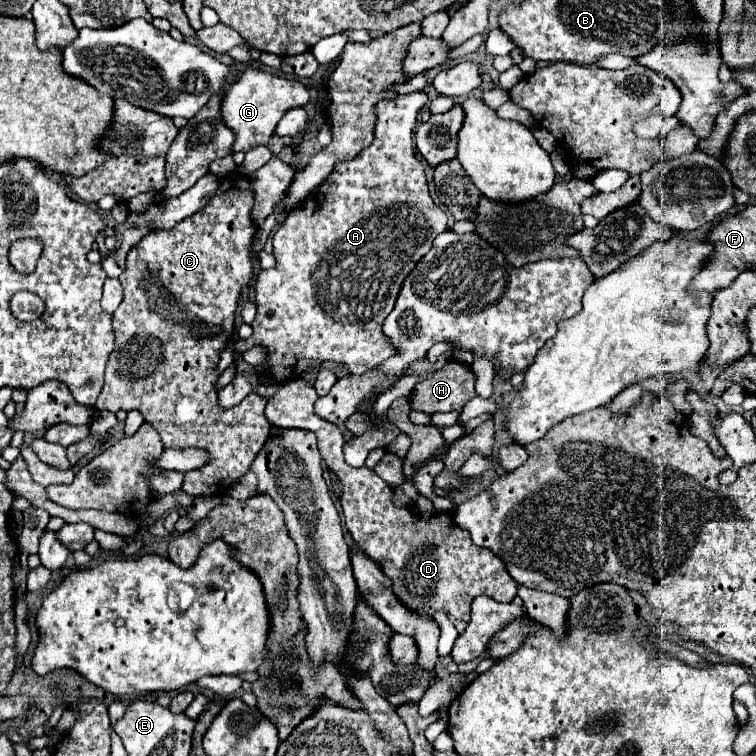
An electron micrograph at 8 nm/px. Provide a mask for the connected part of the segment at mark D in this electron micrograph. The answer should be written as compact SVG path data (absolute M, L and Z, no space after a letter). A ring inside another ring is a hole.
M290 380L286 382L274 398L268 400L266 406L266 416L274 426L284 426L284 428L304 428L310 430L318 436L318 448L320 454L326 462L326 466L340 478L342 482L342 512L344 512L344 522L356 544L374 560L382 566L382 572L392 580L394 594L410 612L418 612L420 616L430 616L434 618L436 612L444 612L448 618L456 620L470 620L470 602L478 594L490 594L496 602L512 602L516 596L516 582L510 578L510 574L504 568L504 562L494 556L488 548L480 548L470 540L470 532L460 528L454 522L454 516L450 512L436 512L430 516L430 520L422 518L416 510L410 510L410 506L396 506L394 504L394 488L386 484L374 470L362 466L362 468L352 468L346 464L342 446L344 446L344 436L336 424L330 424L328 420L322 420L314 412L314 402L318 400L318 394L314 386L306 384L304 380Z

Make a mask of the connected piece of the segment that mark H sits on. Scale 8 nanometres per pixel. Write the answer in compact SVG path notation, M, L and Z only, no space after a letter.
M428 358L416 360L412 366L406 368L404 376L420 376L422 380L412 388L410 394L406 394L412 410L420 410L426 414L434 414L434 412L460 412L462 406L472 400L476 396L476 376L472 372L472 368L468 364L456 362L456 360L448 360L440 370L432 370L434 364Z

